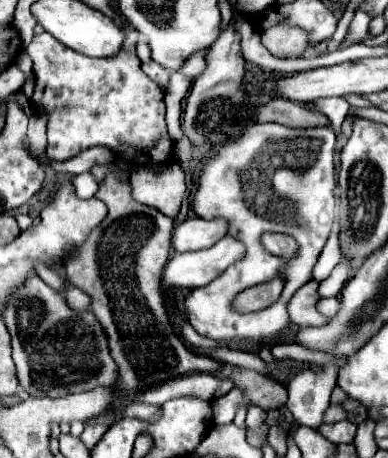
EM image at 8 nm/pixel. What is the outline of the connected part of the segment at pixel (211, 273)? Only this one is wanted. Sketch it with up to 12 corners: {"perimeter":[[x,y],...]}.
{"perimeter":[[226,235],[210,249],[176,253],[162,281],[204,287],[244,257]]}

